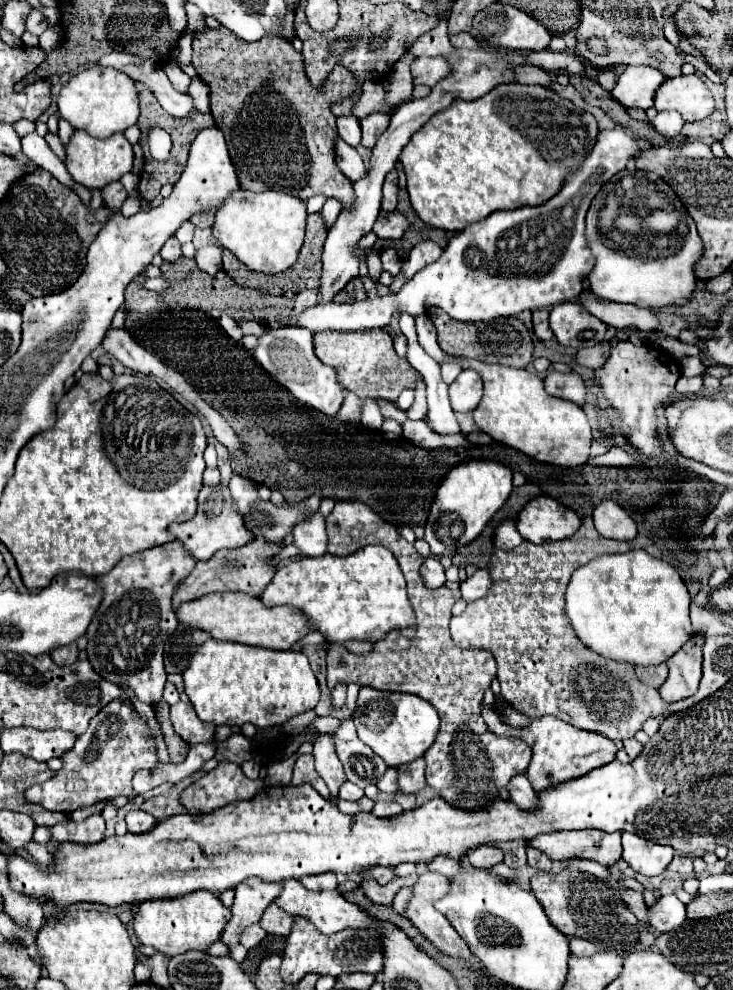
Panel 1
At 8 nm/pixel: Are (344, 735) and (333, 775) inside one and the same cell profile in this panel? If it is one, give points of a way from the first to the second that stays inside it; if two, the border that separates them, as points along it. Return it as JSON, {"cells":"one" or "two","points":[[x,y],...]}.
{"cells":"two","points":[[330,734],[333,739],[335,752],[337,753],[337,756],[339,757],[341,764],[343,765],[345,774],[347,775],[347,781]]}

